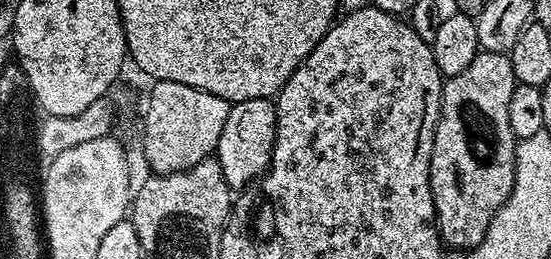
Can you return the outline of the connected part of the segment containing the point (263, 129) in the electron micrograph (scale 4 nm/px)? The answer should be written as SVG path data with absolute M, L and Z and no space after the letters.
M259 98L258 100L242 100L233 102L228 107L226 124L222 128L222 136L218 136L216 153L214 155L217 164L222 168L222 176L226 184L236 192L253 185L252 181L259 179L267 171L274 144L276 143L276 104L272 98Z

